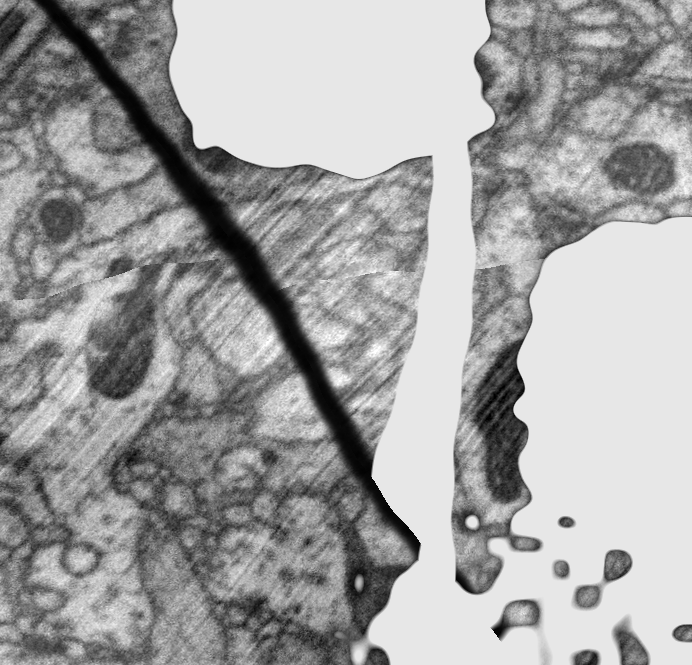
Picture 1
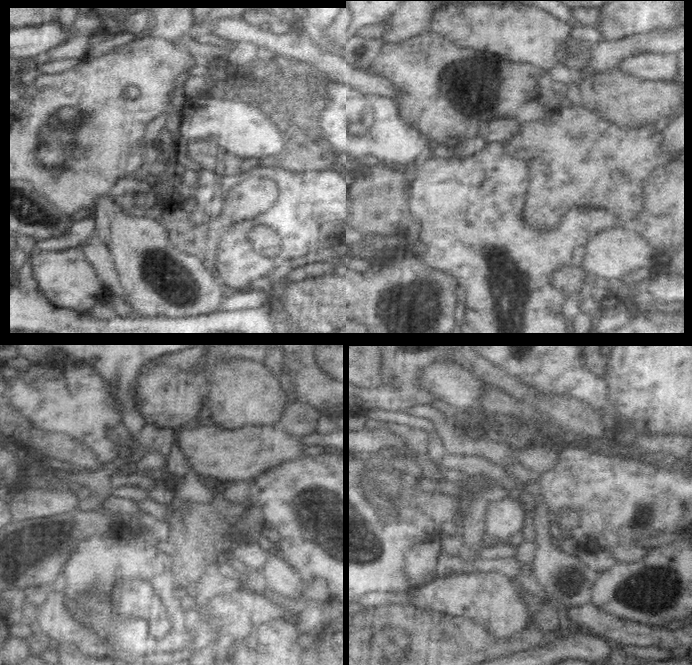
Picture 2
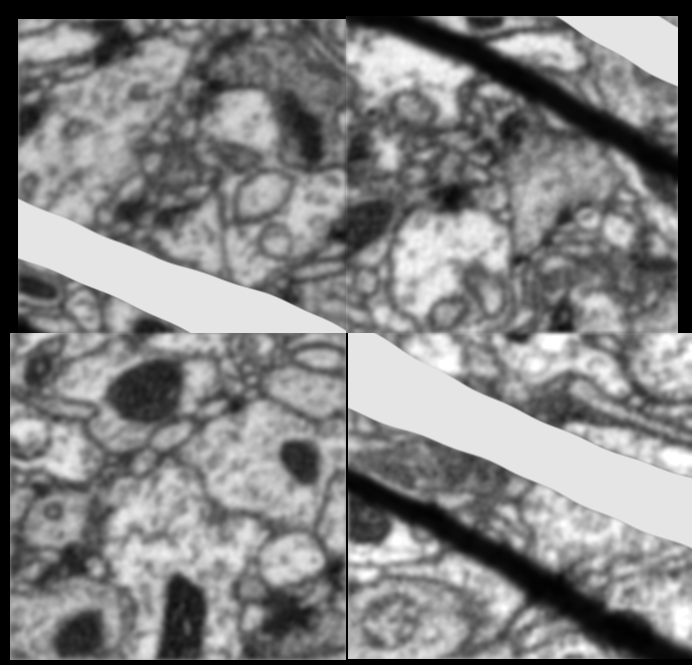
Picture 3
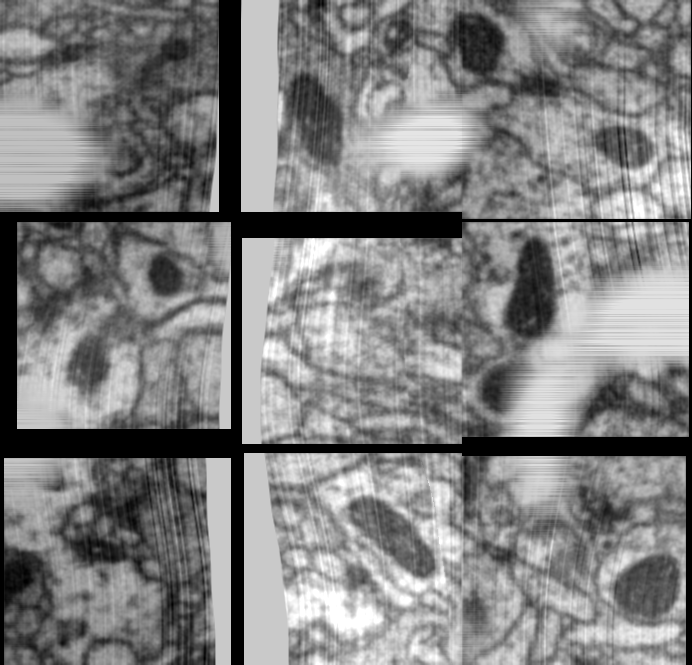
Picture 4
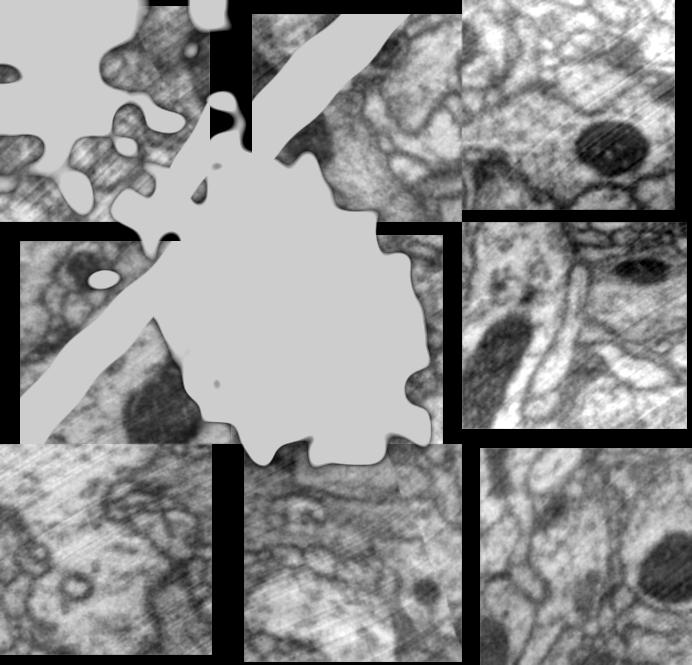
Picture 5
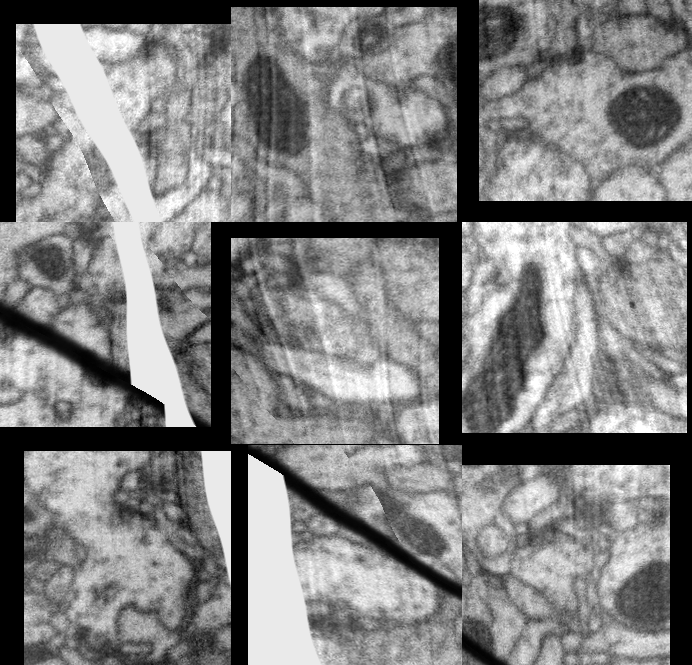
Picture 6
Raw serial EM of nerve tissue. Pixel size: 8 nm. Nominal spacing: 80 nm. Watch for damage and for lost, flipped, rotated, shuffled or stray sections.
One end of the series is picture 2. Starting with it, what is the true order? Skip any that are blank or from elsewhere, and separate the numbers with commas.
2, 3, 4, 6, 5, 1

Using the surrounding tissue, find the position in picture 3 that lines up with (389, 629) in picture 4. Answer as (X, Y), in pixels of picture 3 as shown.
(670, 290)

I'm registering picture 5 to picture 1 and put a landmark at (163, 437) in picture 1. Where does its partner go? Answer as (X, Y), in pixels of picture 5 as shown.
(174, 469)

